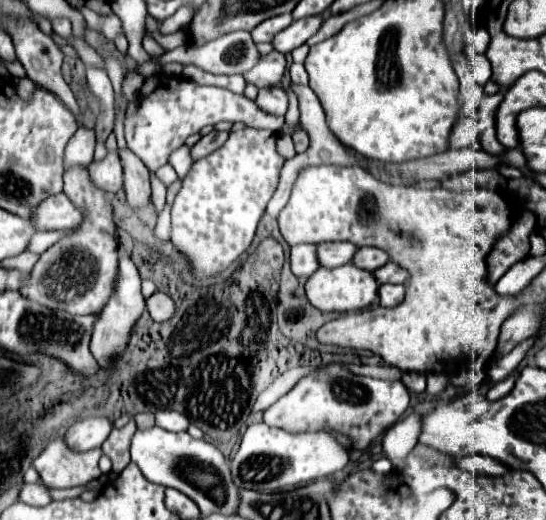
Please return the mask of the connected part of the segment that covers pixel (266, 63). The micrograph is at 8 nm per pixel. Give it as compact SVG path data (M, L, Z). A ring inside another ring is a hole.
M272 51L272 53L260 57L258 63L254 65L254 69L246 71L244 75L266 75L266 81L280 83L284 71L286 71L286 59L284 59L284 55L278 53L278 51Z

